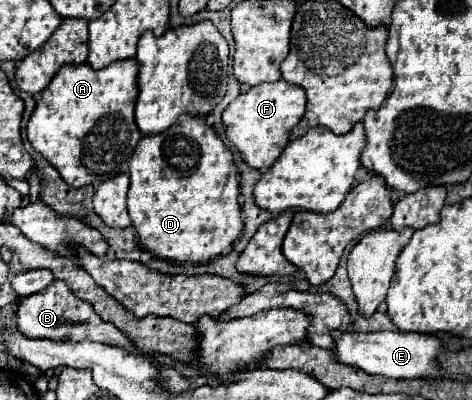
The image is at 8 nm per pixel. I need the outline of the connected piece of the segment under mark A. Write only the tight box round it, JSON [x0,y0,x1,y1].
[27,59,141,189]

